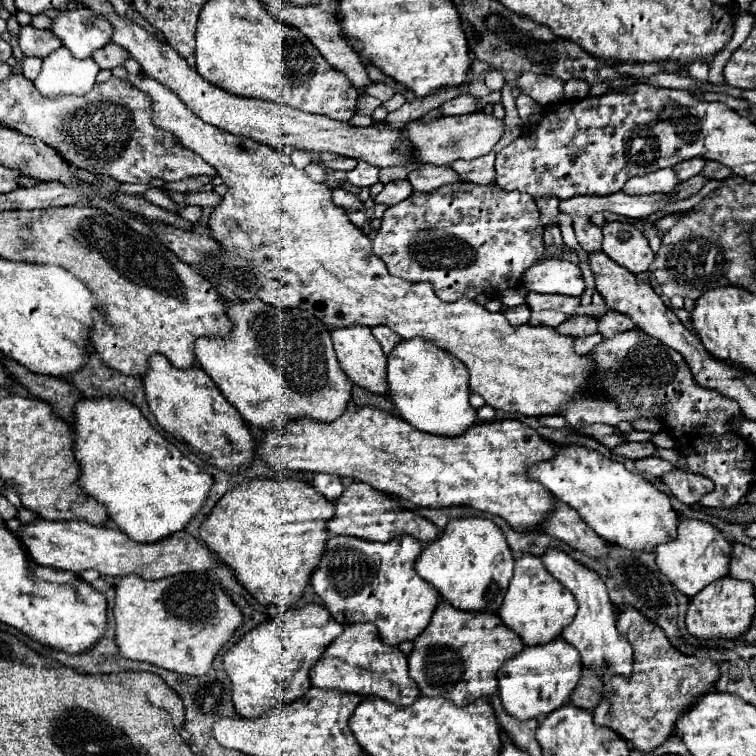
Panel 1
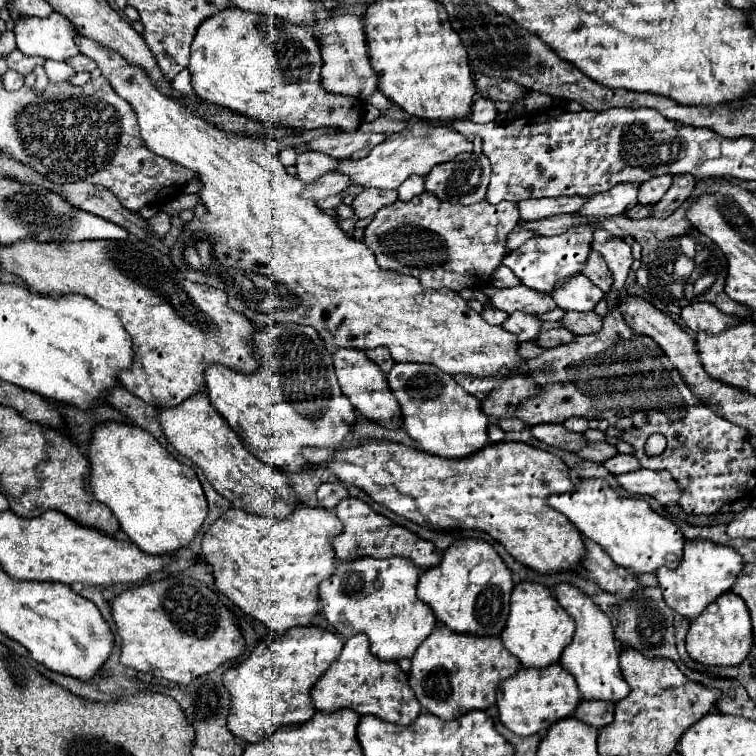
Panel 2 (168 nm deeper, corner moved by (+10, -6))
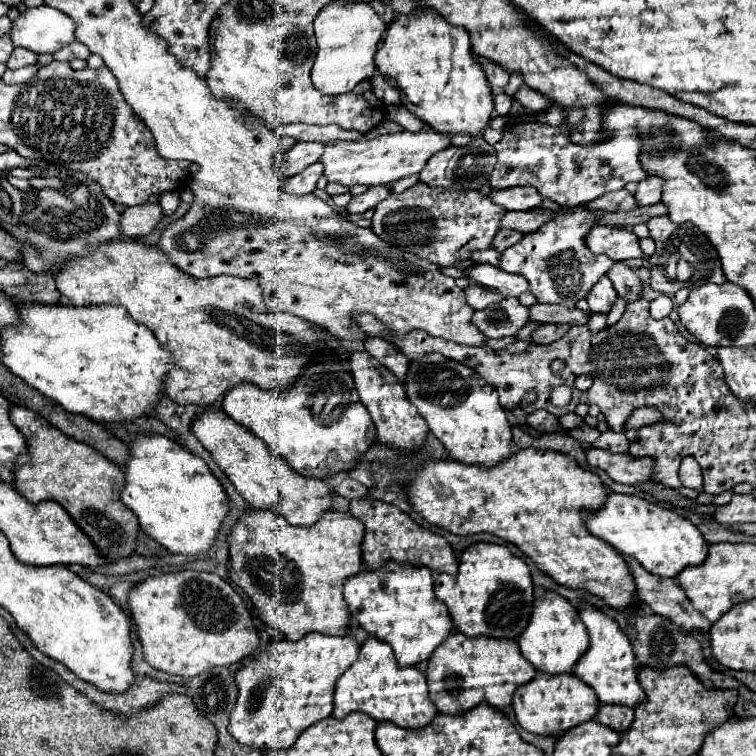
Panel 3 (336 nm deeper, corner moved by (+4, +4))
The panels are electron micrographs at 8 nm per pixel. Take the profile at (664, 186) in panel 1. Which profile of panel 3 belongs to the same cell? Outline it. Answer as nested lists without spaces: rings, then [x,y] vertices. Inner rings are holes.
[[[584,204],[556,210],[556,220],[550,220],[532,234],[524,234],[518,244],[506,248],[500,256],[498,268],[522,274],[528,280],[530,292],[538,298],[538,302],[564,304],[572,308],[614,264],[608,256],[588,252],[588,246],[584,246],[584,236],[592,226],[598,226],[604,214],[604,210],[592,212],[592,208],[584,208]]]

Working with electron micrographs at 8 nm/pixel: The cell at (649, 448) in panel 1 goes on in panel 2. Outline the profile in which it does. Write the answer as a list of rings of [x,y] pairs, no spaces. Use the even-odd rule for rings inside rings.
[[[590,442],[584,446],[584,450],[578,450],[578,454],[586,460],[602,464],[604,458],[612,458],[616,454],[616,448],[608,442]]]

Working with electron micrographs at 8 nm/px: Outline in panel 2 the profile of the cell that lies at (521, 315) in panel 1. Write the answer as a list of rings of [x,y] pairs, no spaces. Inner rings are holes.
[[[486,306],[480,314],[482,314],[482,318],[484,318],[486,322],[490,322],[490,324],[502,324],[504,318],[508,316],[506,312],[502,312],[502,310],[494,308],[494,306]]]

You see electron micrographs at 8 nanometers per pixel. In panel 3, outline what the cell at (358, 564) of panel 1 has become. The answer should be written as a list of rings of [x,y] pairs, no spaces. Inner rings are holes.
[[[386,564],[382,570],[376,572],[360,572],[344,582],[344,600],[350,610],[350,620],[362,626],[370,636],[388,642],[400,666],[414,666],[422,660],[428,660],[428,656],[436,650],[438,644],[444,642],[444,638],[452,630],[448,610],[434,596],[434,580],[428,568],[408,568],[408,564]]]

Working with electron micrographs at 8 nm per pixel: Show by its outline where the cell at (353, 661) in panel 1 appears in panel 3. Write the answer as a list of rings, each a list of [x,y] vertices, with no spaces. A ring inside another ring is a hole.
[[[368,636],[360,646],[358,658],[352,668],[348,668],[348,672],[344,672],[340,680],[336,680],[332,716],[344,718],[350,712],[364,712],[374,720],[390,720],[392,724],[402,728],[422,728],[424,724],[430,724],[438,710],[428,698],[426,676],[412,666],[398,666],[392,648],[382,640]]]

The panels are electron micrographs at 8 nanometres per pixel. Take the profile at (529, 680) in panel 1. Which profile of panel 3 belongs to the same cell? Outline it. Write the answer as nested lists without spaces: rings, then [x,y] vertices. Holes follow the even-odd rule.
[[[538,672],[530,684],[522,684],[520,688],[516,688],[512,698],[512,708],[518,724],[532,734],[544,736],[562,736],[568,728],[588,722],[596,714],[598,704],[600,702],[592,688],[588,688],[588,684],[584,684],[572,672],[564,676],[548,676],[544,672]]]

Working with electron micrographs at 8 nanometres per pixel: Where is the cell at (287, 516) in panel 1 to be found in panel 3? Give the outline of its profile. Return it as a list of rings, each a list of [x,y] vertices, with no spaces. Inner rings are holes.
[[[248,510],[234,524],[226,536],[230,552],[230,580],[240,586],[252,604],[258,608],[260,618],[272,628],[280,630],[288,640],[300,640],[306,632],[320,632],[332,636],[344,636],[348,628],[348,608],[342,596],[342,584],[348,576],[362,570],[360,540],[364,536],[364,524],[356,520],[350,512],[328,510],[322,518],[308,526],[292,526],[282,516],[268,510]]]

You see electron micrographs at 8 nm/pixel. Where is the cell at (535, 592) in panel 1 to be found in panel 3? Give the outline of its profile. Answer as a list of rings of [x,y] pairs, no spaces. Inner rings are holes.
[[[546,590],[540,598],[534,598],[532,616],[524,632],[520,634],[518,644],[524,658],[530,660],[536,670],[546,674],[562,674],[562,672],[572,672],[576,660],[588,648],[588,640],[590,638],[584,628],[584,622],[578,616],[578,610],[558,592]]]

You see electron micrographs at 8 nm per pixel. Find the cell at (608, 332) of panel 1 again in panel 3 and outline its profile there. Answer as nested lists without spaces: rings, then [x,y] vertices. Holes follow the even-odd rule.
[[[534,304],[530,308],[532,322],[542,324],[588,324],[590,314],[578,308],[564,308],[562,304]]]

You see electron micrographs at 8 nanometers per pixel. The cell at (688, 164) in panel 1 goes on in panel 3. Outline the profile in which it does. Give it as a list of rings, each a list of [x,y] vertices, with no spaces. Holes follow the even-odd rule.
[[[648,176],[646,180],[642,180],[638,184],[638,190],[634,196],[640,206],[652,206],[652,204],[660,202],[662,188],[664,188],[664,180],[660,180],[658,176]]]

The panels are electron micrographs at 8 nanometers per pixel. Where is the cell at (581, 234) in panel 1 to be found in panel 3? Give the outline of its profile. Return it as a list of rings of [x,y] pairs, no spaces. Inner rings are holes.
[[[616,262],[610,270],[608,270],[608,278],[612,280],[616,292],[620,296],[624,296],[626,300],[636,300],[642,292],[642,282],[640,278],[624,264],[624,262]]]

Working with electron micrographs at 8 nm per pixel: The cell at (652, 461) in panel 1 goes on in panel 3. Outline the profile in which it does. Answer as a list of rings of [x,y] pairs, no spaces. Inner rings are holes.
[[[612,430],[604,432],[592,446],[614,452],[614,454],[628,454],[628,438],[624,434],[616,434]]]

